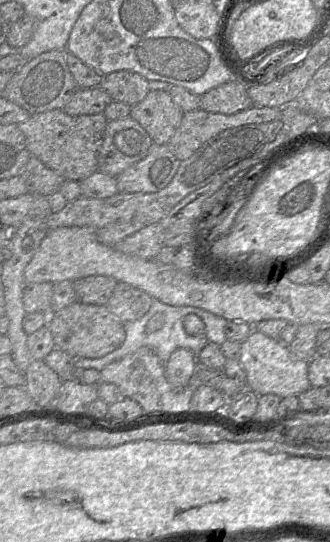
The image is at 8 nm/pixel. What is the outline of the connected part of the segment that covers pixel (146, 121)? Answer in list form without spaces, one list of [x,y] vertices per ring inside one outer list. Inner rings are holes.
[[[150,90],[130,112],[130,117],[141,124],[155,144],[167,144],[183,116],[184,112],[164,90]]]

